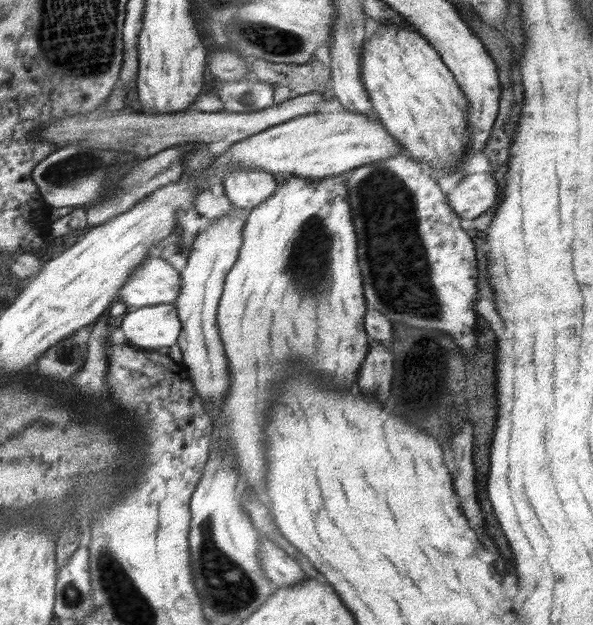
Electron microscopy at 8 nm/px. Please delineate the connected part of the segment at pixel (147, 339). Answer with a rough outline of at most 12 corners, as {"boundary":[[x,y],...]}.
{"boundary":[[174,303],[142,306],[120,324],[129,344],[172,346],[182,322]]}

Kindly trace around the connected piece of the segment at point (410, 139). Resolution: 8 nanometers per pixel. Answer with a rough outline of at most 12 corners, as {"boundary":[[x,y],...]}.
{"boundary":[[381,23],[360,80],[428,171],[468,147],[468,102],[412,26]]}

